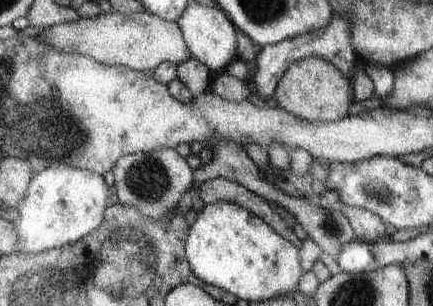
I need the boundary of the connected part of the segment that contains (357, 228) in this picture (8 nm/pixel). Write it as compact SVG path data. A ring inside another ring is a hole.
M338 205L341 214L347 218L356 240L363 242L377 242L386 238L385 222L376 214L363 208Z

